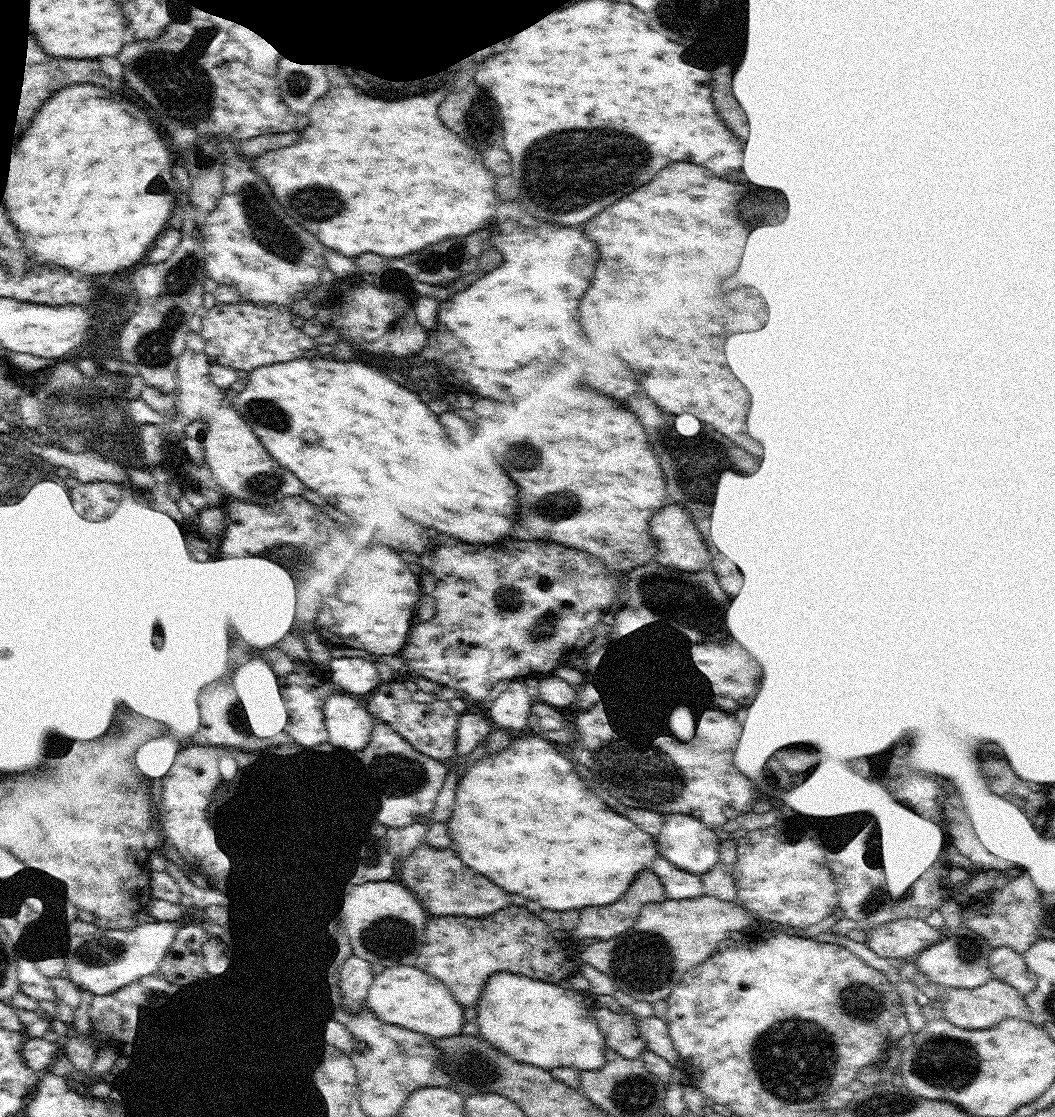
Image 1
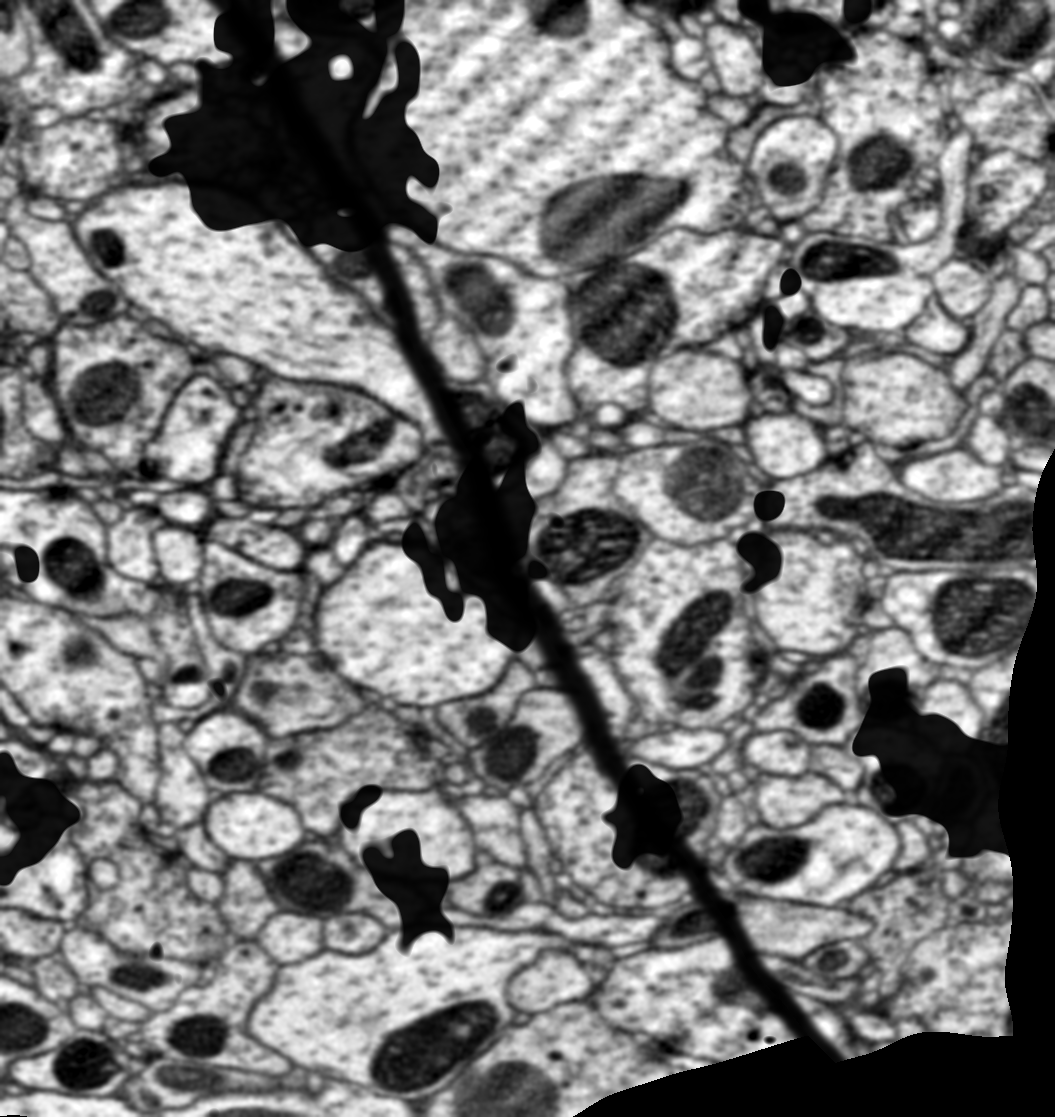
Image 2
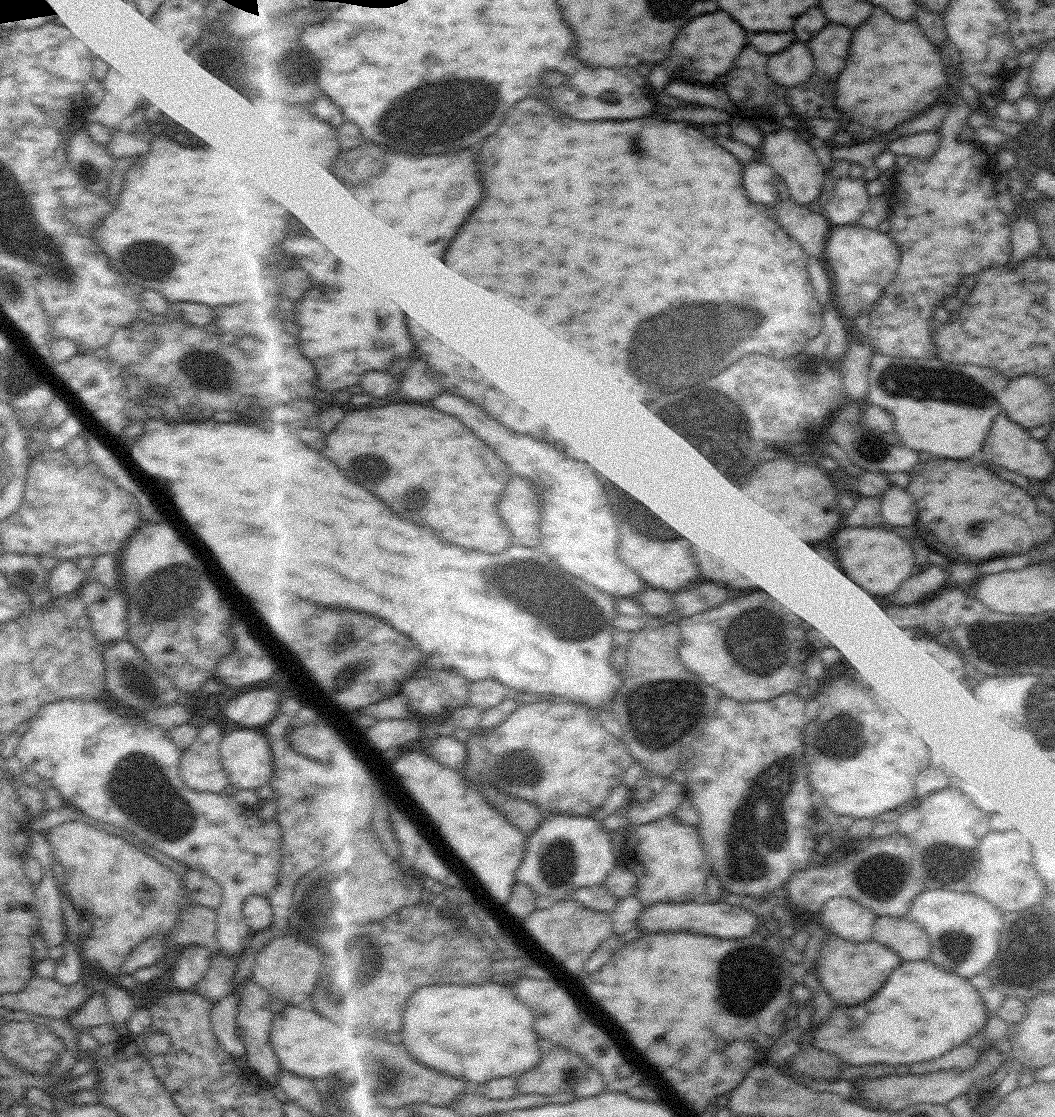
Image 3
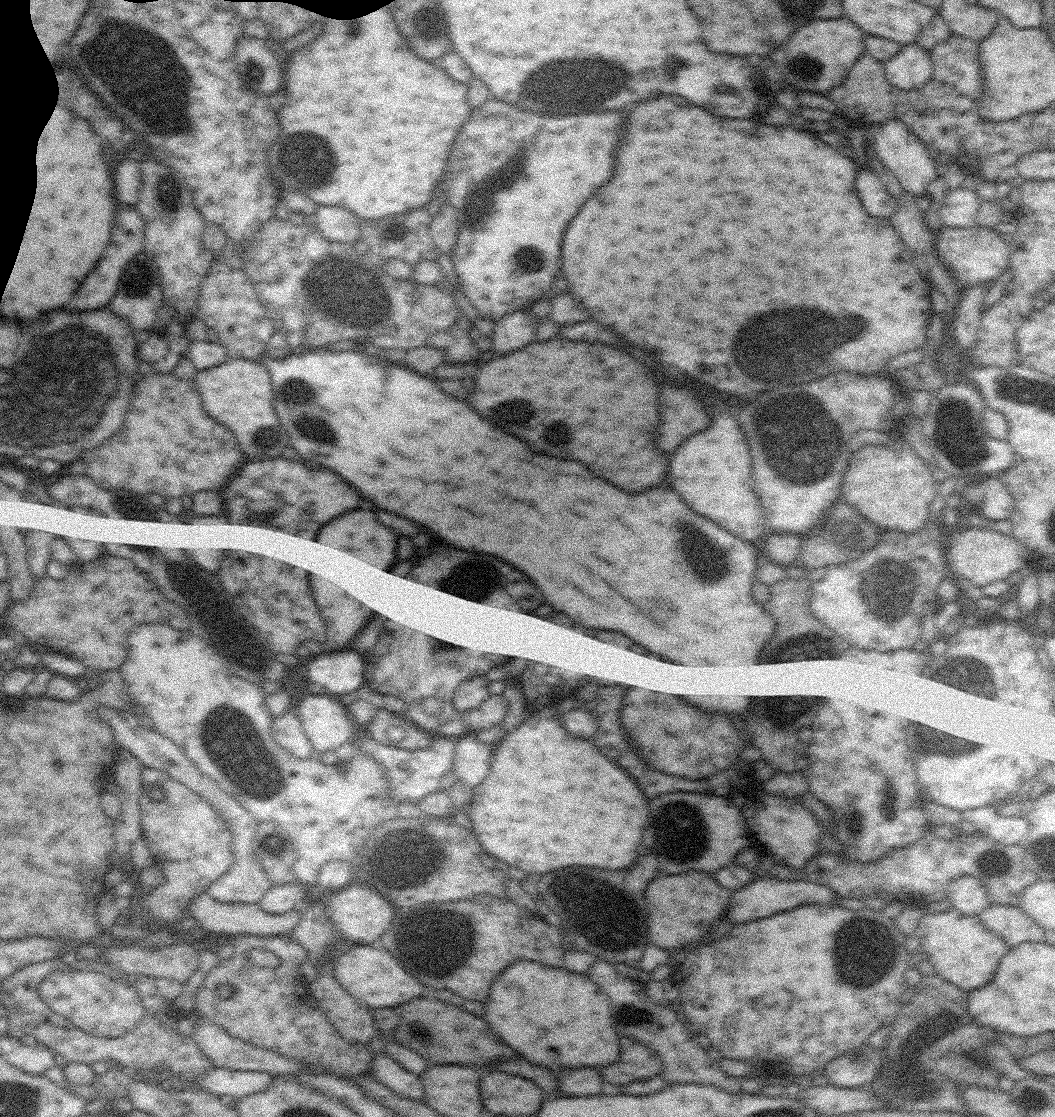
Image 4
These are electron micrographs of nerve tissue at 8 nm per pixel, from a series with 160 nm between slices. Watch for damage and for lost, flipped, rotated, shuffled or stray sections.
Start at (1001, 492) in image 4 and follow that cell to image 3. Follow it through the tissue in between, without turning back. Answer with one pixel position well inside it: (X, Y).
(898, 508)

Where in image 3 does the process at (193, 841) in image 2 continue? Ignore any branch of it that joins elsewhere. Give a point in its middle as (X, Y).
(302, 1091)

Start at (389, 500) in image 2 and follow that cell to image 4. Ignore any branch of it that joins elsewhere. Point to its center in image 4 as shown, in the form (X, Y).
(490, 713)

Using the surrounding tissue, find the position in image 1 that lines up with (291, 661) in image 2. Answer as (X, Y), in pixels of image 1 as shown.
(441, 841)

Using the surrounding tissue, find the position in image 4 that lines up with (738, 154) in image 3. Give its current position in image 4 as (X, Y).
(849, 163)

